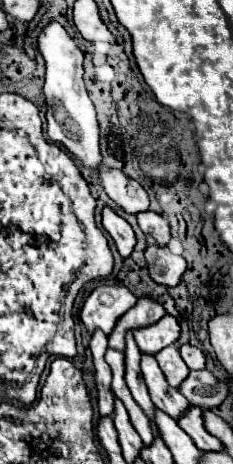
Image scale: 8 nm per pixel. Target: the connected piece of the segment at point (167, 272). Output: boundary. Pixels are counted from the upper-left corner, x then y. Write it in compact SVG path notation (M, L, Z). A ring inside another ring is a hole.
M154 243L148 245L146 249L146 263L150 277L166 287L176 287L182 279L182 273L186 271L186 261L184 257L172 255L168 247L158 247Z

